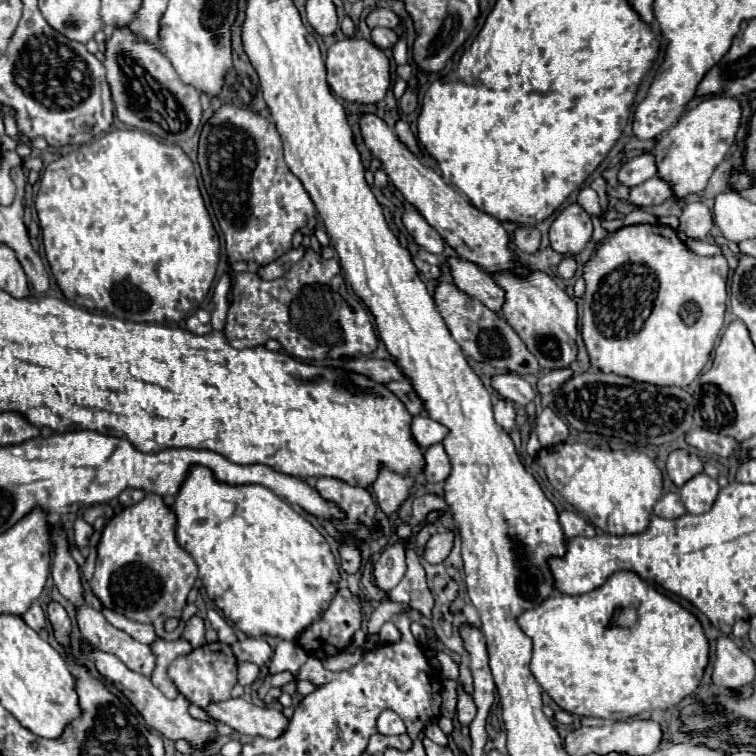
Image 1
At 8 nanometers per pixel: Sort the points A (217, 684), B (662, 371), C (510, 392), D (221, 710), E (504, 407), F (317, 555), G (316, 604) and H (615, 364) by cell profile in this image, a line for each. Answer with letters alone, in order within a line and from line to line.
A
B H
C
D
E
F G

